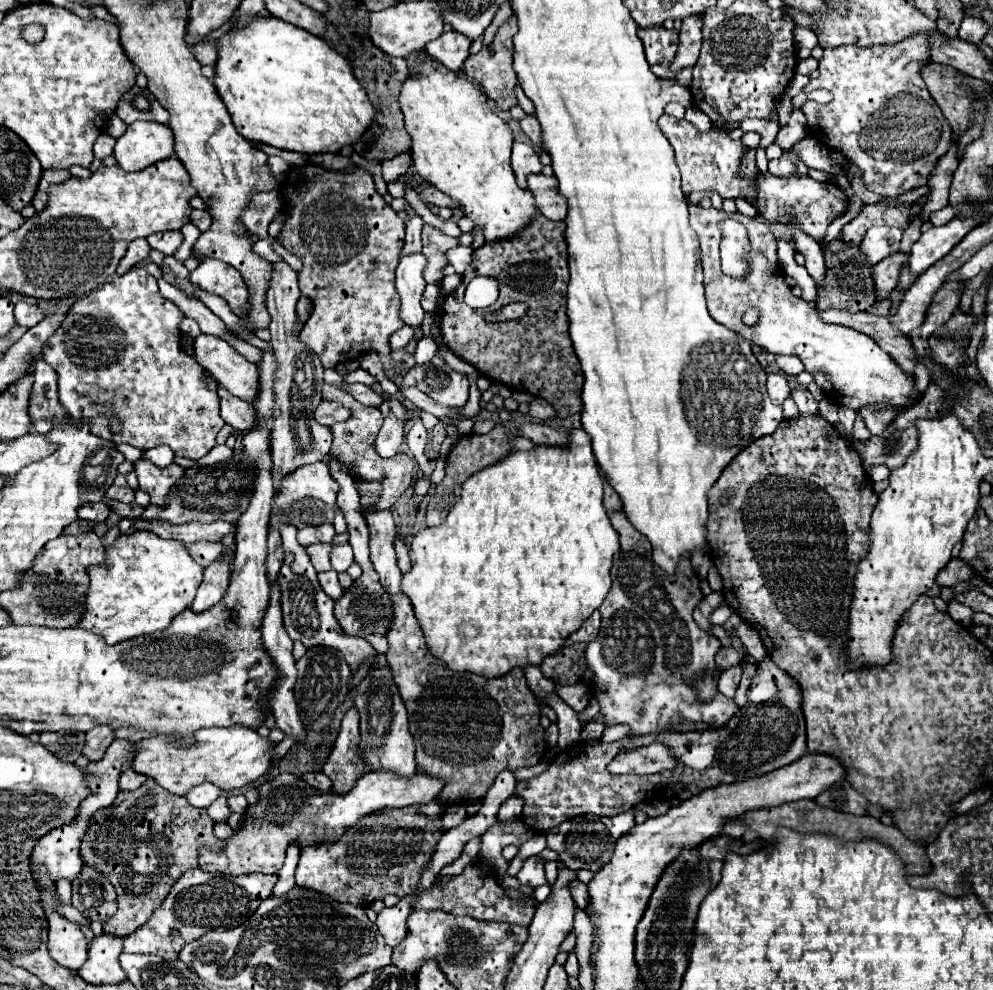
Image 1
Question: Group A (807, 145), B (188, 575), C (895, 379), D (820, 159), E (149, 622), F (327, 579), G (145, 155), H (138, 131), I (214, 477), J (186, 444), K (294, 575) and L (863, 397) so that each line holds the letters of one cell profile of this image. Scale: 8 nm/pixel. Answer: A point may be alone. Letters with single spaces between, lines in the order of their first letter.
A D
B E
C L
F
G H
I
J
K

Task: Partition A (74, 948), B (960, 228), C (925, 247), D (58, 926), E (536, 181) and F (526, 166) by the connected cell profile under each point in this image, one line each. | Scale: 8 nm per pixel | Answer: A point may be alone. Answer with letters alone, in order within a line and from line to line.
A D
B C
E
F

